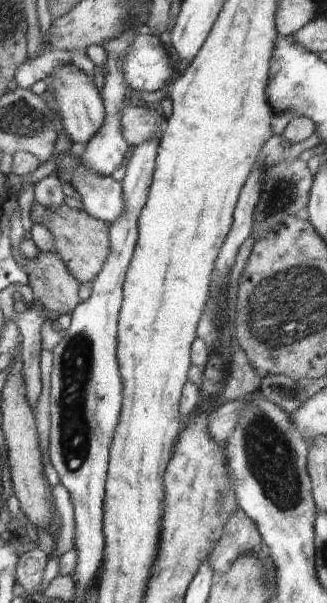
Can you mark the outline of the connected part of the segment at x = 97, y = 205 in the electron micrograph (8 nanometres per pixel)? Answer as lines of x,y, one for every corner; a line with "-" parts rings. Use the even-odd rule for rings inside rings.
60,153
57,175
72,185
82,201
83,209
104,223
114,223
126,207
122,186
112,176
100,175
82,165
80,157

